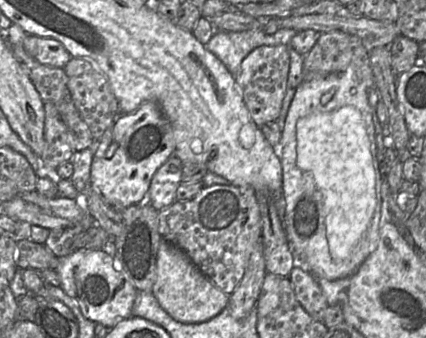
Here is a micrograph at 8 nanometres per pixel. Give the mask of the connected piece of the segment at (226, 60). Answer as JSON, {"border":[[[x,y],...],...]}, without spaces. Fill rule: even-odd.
{"border":[[[261,28],[241,32],[225,31],[214,34],[206,48],[235,76],[243,60],[254,49],[261,46],[289,46],[296,33],[288,28],[280,28],[273,34],[267,34]]]}

